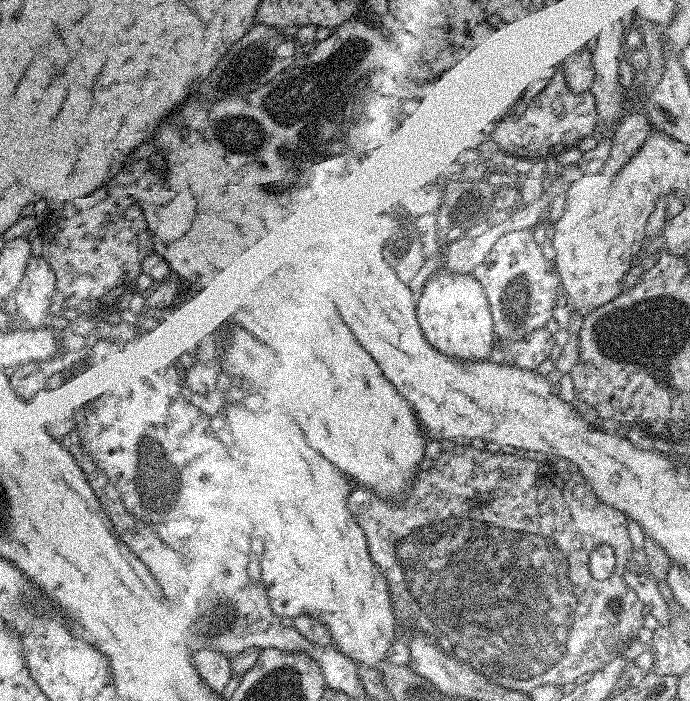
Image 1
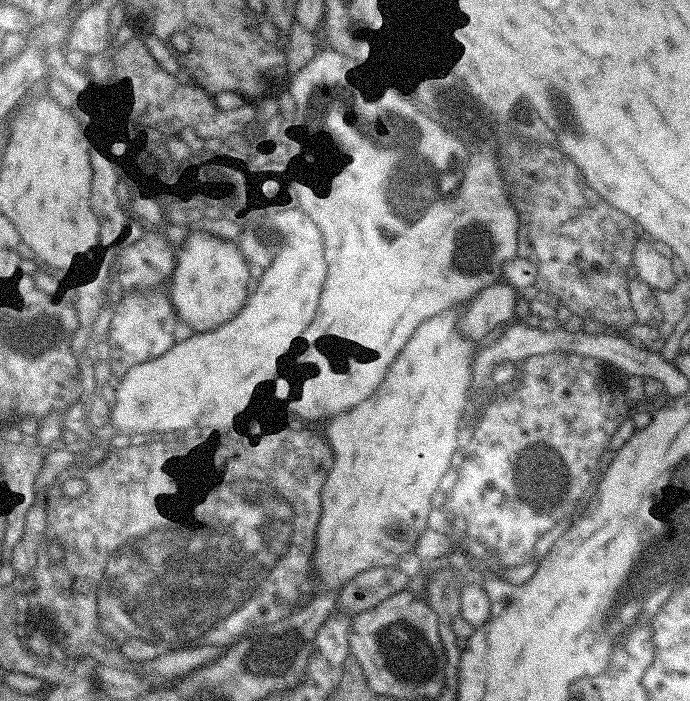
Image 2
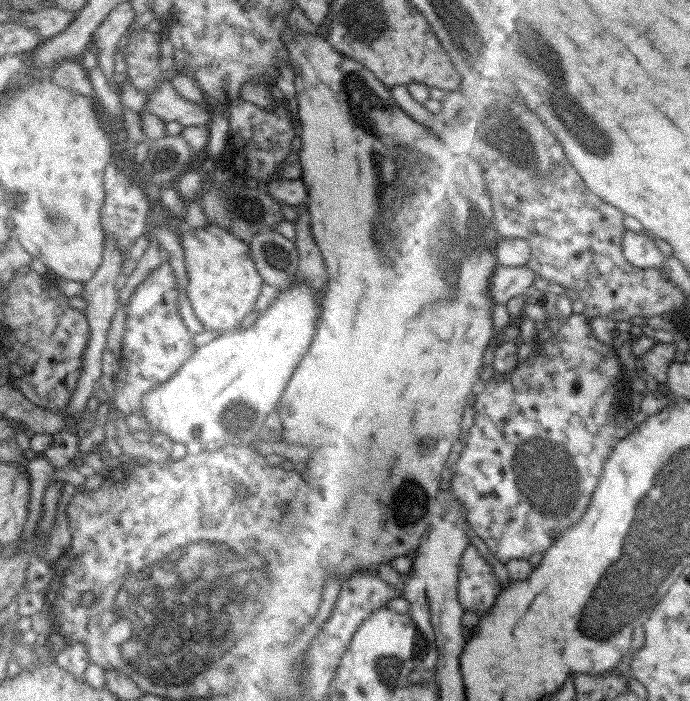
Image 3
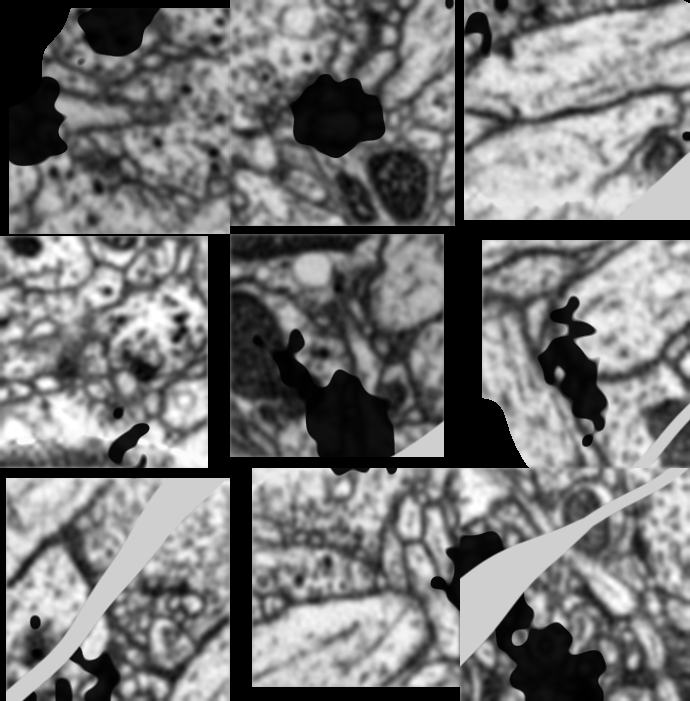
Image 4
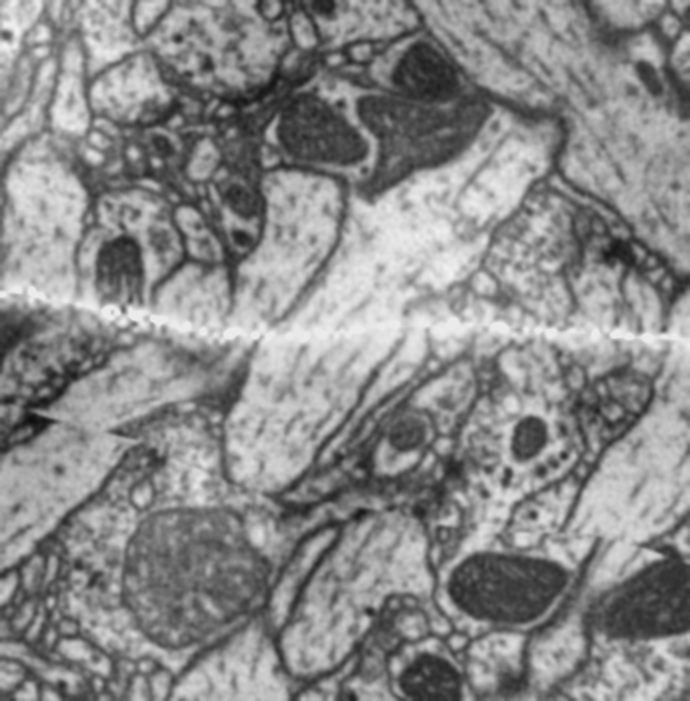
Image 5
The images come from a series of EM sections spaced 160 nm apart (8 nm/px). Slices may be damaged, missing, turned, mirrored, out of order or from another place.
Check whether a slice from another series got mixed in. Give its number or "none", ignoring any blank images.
none

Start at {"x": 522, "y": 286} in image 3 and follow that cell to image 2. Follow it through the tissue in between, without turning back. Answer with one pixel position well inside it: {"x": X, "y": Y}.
{"x": 495, "y": 304}

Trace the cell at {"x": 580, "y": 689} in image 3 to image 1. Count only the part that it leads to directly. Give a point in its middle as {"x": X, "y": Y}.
{"x": 76, "y": 677}

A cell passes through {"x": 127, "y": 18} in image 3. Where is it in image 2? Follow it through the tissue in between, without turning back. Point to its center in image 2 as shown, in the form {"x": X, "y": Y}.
{"x": 91, "y": 32}

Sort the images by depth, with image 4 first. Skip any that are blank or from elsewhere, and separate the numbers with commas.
4, 5, 1, 2, 3

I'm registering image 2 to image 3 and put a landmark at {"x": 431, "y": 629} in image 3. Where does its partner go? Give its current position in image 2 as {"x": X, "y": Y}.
{"x": 435, "y": 643}

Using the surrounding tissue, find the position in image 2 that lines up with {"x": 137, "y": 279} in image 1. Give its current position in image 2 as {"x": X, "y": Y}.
{"x": 539, "y": 286}

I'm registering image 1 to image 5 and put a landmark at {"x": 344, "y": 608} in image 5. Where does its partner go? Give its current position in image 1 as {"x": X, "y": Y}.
{"x": 356, "y": 629}

